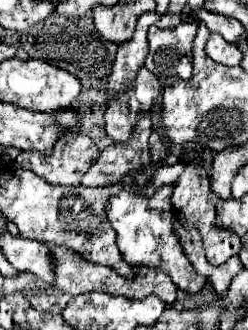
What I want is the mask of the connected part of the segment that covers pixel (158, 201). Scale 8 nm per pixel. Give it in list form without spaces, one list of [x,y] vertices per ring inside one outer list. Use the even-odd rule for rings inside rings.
[[[162,186],[150,198],[142,198],[136,188],[120,190],[118,196],[110,198],[106,210],[110,224],[118,234],[120,252],[130,266],[146,266],[150,270],[162,270],[172,278],[176,288],[188,294],[198,294],[204,286],[204,278],[194,272],[192,264],[186,260],[186,256],[178,246],[178,240],[172,234],[172,216],[174,216],[174,208],[170,204],[172,188],[174,186]]]

